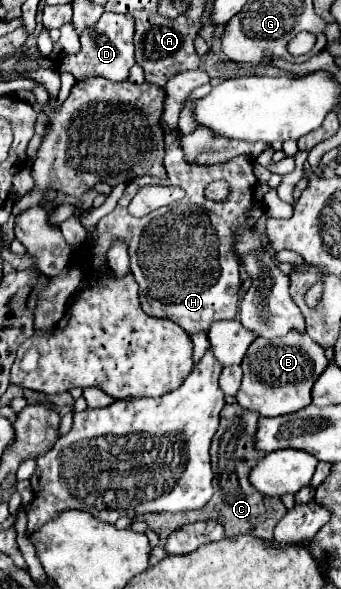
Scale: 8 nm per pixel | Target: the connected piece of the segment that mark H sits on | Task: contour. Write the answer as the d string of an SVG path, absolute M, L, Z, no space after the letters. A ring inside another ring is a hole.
M160 120L166 140L166 172L168 178L136 178L132 180L116 208L98 222L98 240L96 254L100 260L106 260L106 250L112 244L112 238L122 238L128 242L130 250L130 270L140 286L140 306L146 314L156 318L170 318L180 324L188 334L208 330L212 322L234 318L238 306L238 260L232 252L232 228L252 214L252 190L256 176L252 174L252 162L248 156L236 156L222 164L200 166L184 158L180 146L182 132L178 128L168 130ZM224 180L230 186L230 194L224 202L206 198L206 186ZM146 184L160 186L180 186L186 196L170 206L158 208L144 218L132 218L128 204L134 194Z

